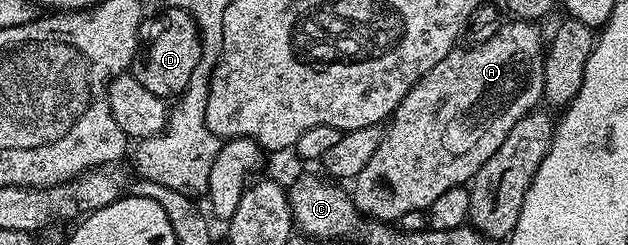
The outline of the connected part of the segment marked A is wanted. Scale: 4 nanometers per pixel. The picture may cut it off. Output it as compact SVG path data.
M516 18L510 19L510 21L510 24L503 25L490 40L485 40L482 44L475 45L474 48L454 47L453 51L447 54L447 58L443 58L443 62L431 66L431 70L427 70L427 74L423 74L423 78L419 78L419 82L413 84L413 89L405 95L403 102L399 102L399 106L387 121L387 127L384 129L378 149L352 181L351 195L362 216L370 220L397 222L403 217L403 214L408 214L411 211L424 213L431 206L431 202L435 202L435 198L439 198L439 194L458 186L468 185L472 181L473 175L483 166L483 162L487 162L487 158L491 158L491 154L495 154L495 150L499 150L499 146L503 146L503 138L507 138L507 134L511 134L511 126L515 126L515 122L519 122L542 103L546 41L543 36L541 40L541 32L537 29L536 23Z

